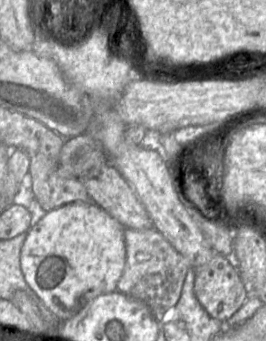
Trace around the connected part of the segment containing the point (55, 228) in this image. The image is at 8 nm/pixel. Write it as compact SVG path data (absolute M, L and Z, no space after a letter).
M91 200L50 210L29 229L20 254L21 270L27 284L59 321L72 318L94 298L117 290L126 262L124 229Z

